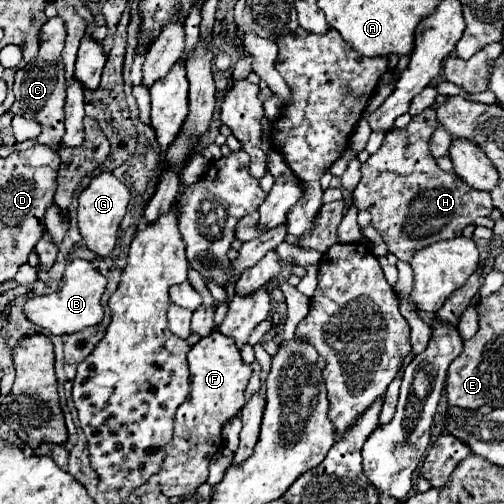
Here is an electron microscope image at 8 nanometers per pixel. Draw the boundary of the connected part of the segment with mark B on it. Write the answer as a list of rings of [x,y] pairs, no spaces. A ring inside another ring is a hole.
[[[76,258],[66,266],[62,276],[62,288],[58,292],[46,296],[34,296],[26,300],[22,310],[32,324],[46,328],[54,336],[80,332],[88,326],[96,326],[102,320],[104,310],[100,306],[100,298],[104,294],[104,288],[106,288],[106,278],[94,268],[94,264]]]

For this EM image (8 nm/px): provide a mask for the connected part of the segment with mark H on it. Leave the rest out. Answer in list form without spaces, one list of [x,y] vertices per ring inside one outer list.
[[[426,108],[422,114],[414,116],[406,128],[388,130],[380,150],[362,164],[362,178],[354,190],[354,204],[358,210],[372,214],[372,226],[386,242],[388,252],[406,262],[424,246],[462,236],[468,224],[492,212],[488,192],[474,190],[454,172],[442,172],[438,168],[428,150],[436,124],[436,110]]]

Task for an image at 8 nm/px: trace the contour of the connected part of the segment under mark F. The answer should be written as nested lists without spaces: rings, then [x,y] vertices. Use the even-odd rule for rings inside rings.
[[[214,330],[188,352],[190,394],[176,412],[174,438],[168,444],[166,460],[160,470],[160,490],[164,496],[192,496],[208,478],[208,464],[222,448],[222,426],[244,406],[244,390],[252,376],[252,366],[242,362],[240,350],[232,340]]]

